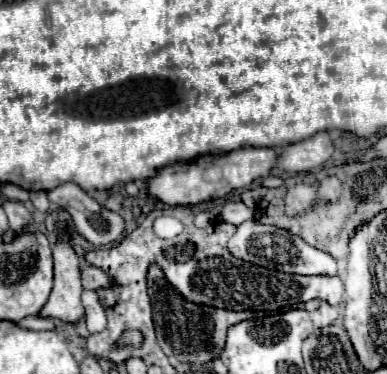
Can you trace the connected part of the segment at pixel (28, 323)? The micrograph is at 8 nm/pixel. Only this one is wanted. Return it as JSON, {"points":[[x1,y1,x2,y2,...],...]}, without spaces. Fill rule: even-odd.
{"points":[[26,316,18,322,20,328,26,328,26,330,52,330,54,324,50,318,42,318,42,316]]}

